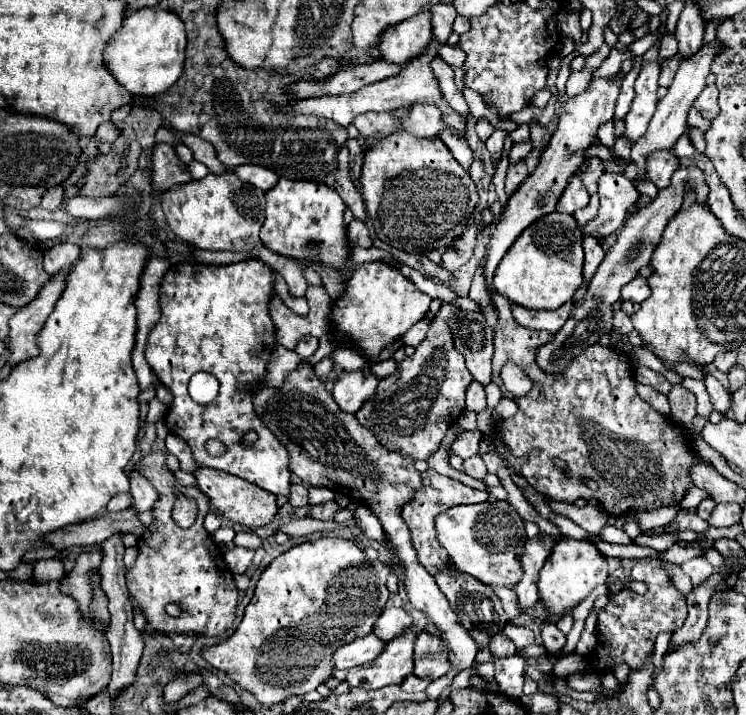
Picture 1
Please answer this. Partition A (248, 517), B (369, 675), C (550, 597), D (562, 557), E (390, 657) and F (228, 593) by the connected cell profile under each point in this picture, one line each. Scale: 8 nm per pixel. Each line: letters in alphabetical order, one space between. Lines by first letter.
A
B E
C D
F

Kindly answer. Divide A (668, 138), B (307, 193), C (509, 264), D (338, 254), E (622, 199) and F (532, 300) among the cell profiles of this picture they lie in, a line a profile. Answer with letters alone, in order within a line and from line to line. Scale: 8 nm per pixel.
A
B D
C F
E

